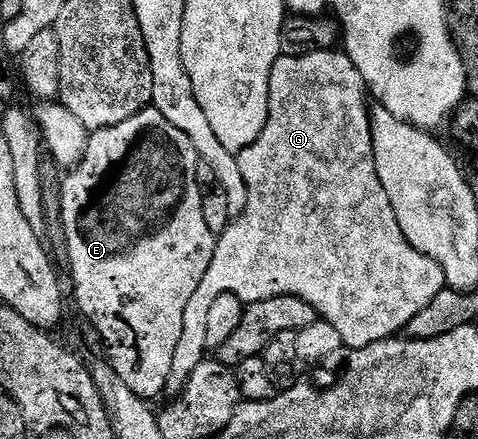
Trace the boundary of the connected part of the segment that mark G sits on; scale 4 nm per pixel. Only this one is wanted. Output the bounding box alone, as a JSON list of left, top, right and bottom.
[165,49,446,395]

